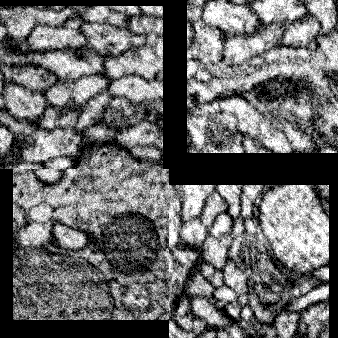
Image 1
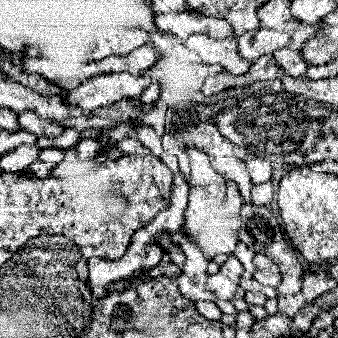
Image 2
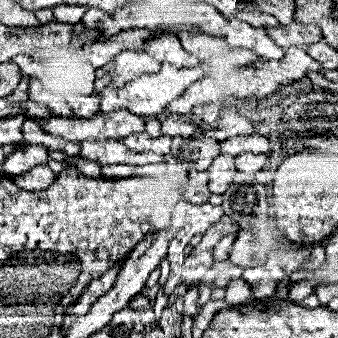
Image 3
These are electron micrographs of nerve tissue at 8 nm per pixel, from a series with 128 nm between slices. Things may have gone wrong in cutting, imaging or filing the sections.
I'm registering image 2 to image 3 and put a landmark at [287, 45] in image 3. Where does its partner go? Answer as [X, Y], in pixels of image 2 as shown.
[266, 58]

